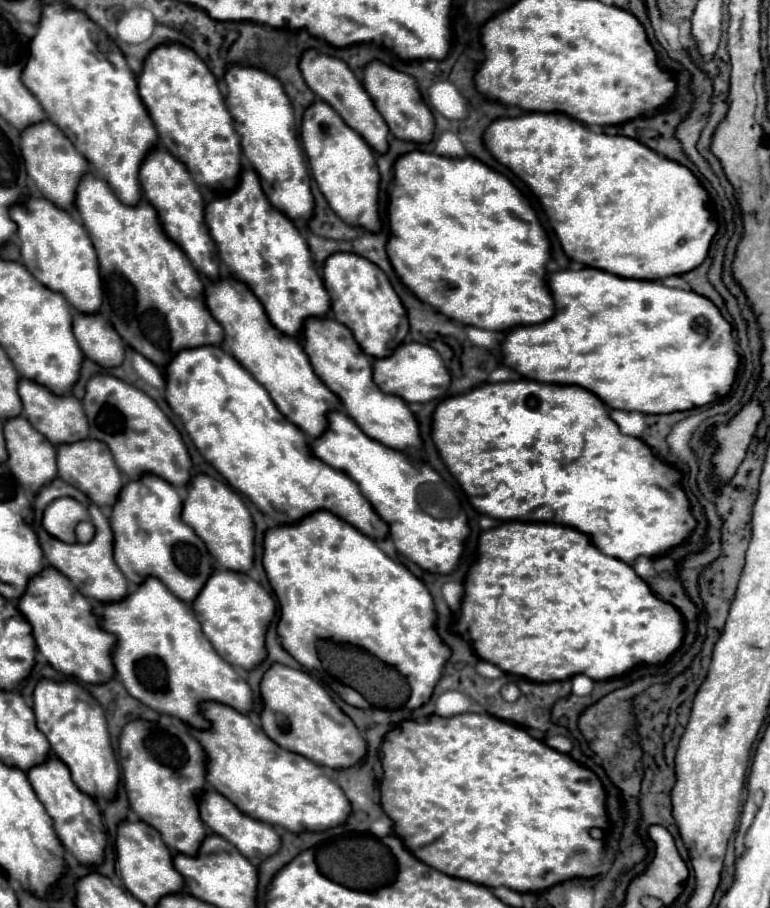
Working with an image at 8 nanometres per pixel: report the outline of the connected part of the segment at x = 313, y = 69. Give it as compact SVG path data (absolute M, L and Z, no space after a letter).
M308 50L300 62L300 70L302 70L304 80L310 86L310 90L318 98L322 98L326 104L330 104L350 128L360 132L360 136L364 136L364 140L368 142L368 146L372 150L376 150L378 154L388 152L388 124L384 124L384 118L380 116L380 112L376 112L376 108L372 104L372 98L368 96L368 92L364 90L360 80L354 76L354 72L342 60L314 54L312 50Z

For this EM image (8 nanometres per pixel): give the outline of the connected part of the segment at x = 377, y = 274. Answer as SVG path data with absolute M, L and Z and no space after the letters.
M332 254L324 264L324 284L332 298L332 312L336 320L352 330L356 342L368 356L390 356L392 348L396 348L396 344L402 344L410 330L406 308L394 292L386 274L376 264L358 254Z

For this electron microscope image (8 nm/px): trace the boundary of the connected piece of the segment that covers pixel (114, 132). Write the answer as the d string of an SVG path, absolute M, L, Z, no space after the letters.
M44 4L38 32L30 42L30 60L22 72L22 82L38 98L48 120L56 124L88 164L92 164L90 168L96 172L94 176L100 176L100 180L116 192L122 204L136 206L142 200L138 170L148 152L158 146L158 136L140 100L136 76L128 68L124 54L104 34L104 30L78 10L68 10L62 4Z

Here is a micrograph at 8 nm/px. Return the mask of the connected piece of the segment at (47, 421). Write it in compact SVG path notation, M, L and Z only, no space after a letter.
M20 380L18 392L20 392L22 404L24 404L22 416L24 416L40 434L44 434L54 446L72 444L72 442L76 442L76 440L86 440L86 438L88 438L88 430L90 430L90 428L88 428L88 420L86 420L86 416L84 416L82 402L76 400L74 396L56 396L56 394L52 394L48 388L38 386L36 382L30 382L30 380Z

